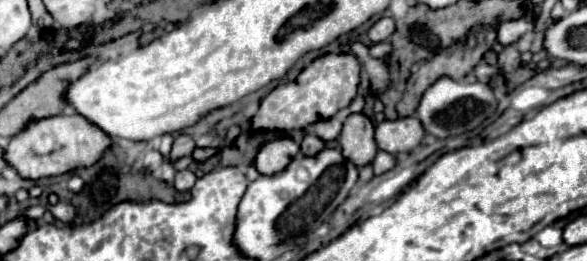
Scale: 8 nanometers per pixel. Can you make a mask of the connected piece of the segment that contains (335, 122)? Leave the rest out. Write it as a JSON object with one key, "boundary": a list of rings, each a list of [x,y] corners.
{"boundary":[[[331,117],[331,119],[323,119],[323,121],[317,121],[317,123],[309,125],[307,133],[323,137],[323,141],[333,141],[333,139],[337,139],[337,135],[341,131],[341,125],[343,125],[343,121],[339,117]]]}

